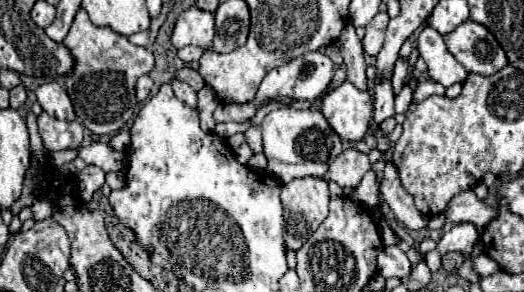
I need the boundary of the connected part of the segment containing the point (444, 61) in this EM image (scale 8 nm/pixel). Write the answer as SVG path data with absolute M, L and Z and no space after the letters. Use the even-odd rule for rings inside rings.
M431 26L423 28L417 48L419 48L421 58L427 62L429 76L435 82L439 82L441 86L449 88L453 84L463 84L467 80L469 74L449 54L449 50L445 48L445 42L443 42L443 36L435 28L431 28Z

